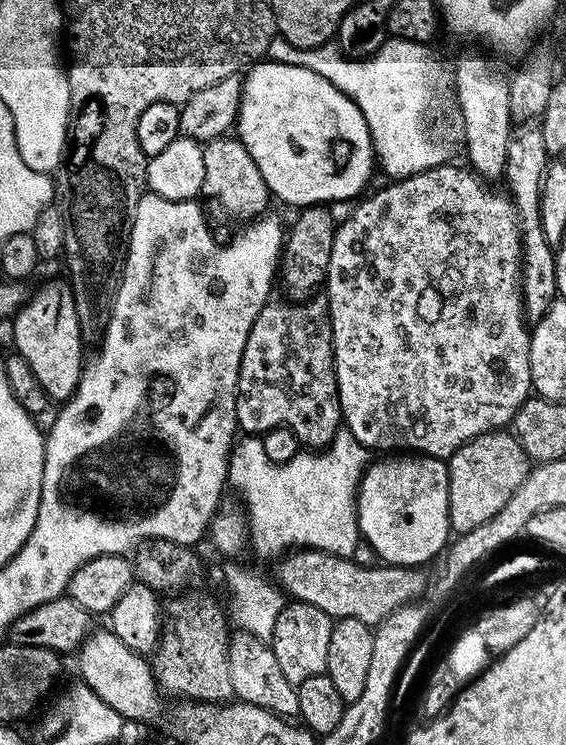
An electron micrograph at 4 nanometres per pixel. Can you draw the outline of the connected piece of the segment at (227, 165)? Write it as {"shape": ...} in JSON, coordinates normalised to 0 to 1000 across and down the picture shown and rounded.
{"shape":[[[415,181],[387,183],[359,195],[360,200],[360,255],[359,262],[383,268],[410,290],[419,290],[429,298],[443,298],[465,289],[466,279],[477,270],[477,259],[456,223],[449,223],[449,212],[428,196]]]}

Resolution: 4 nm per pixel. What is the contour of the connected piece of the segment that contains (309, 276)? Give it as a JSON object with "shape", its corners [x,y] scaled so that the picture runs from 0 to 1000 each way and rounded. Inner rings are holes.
{"shape":[[[546,277],[528,281],[516,306],[507,307],[502,337],[491,361],[493,374],[502,374],[507,399],[519,405],[541,403],[560,396],[558,385],[580,374],[583,336],[590,330],[590,314],[597,305],[595,291],[587,291],[588,281],[580,277]]]}

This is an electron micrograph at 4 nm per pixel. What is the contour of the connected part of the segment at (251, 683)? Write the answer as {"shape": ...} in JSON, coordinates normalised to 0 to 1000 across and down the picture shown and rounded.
{"shape":[[[429,846],[412,847],[403,862],[403,898],[410,933],[422,944],[470,950],[504,964],[525,960],[525,919],[505,915],[505,905],[491,895],[484,872],[468,860]]]}

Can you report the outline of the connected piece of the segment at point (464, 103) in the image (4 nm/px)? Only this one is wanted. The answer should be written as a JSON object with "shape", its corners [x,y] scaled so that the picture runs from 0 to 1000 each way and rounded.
{"shape":[[[820,75],[806,86],[806,134],[813,138],[813,156],[820,160],[816,199],[827,203],[825,219],[832,230],[864,243],[882,243],[898,221],[898,192],[908,170],[898,111],[892,99],[876,97],[875,89],[855,75]]]}

